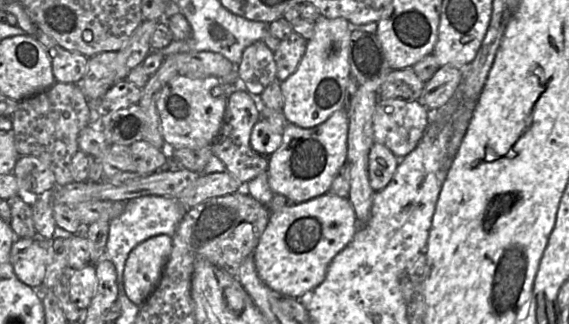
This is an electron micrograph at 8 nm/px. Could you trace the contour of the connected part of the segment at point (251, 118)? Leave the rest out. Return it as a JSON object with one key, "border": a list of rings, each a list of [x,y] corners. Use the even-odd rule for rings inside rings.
{"border":[[[245,89],[232,92],[227,101],[219,133],[210,145],[211,153],[225,166],[226,171],[241,183],[248,183],[268,168],[268,156],[256,153],[250,145],[253,126],[260,120],[259,102]]]}

